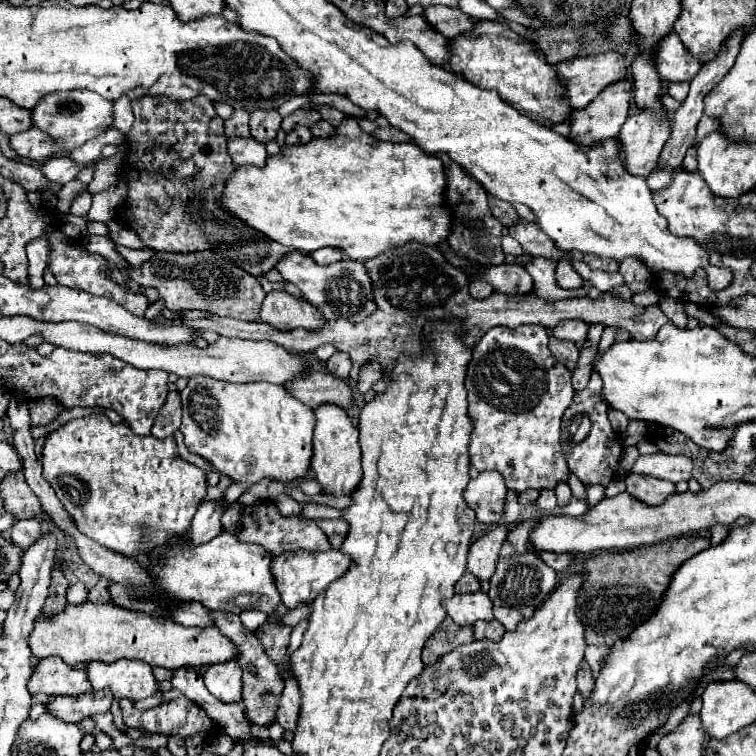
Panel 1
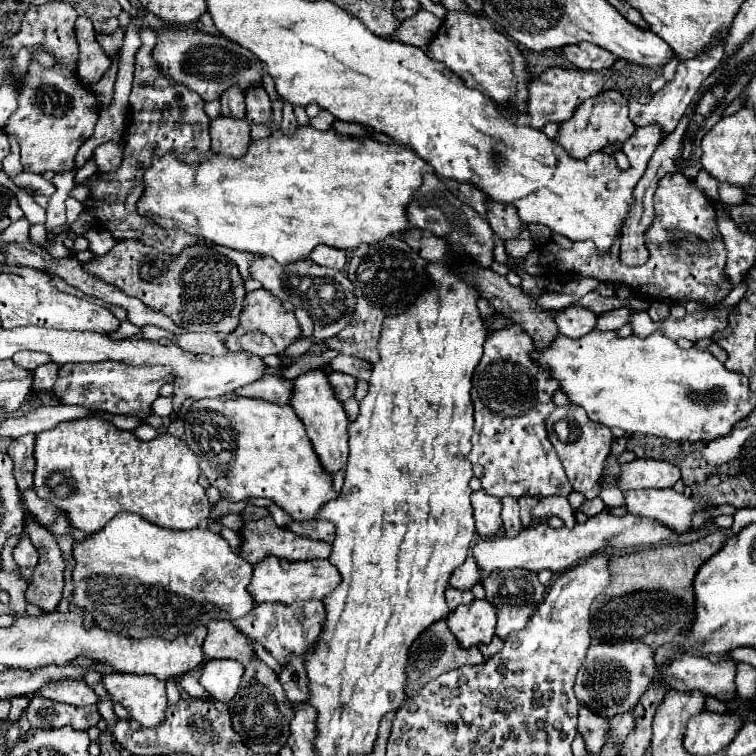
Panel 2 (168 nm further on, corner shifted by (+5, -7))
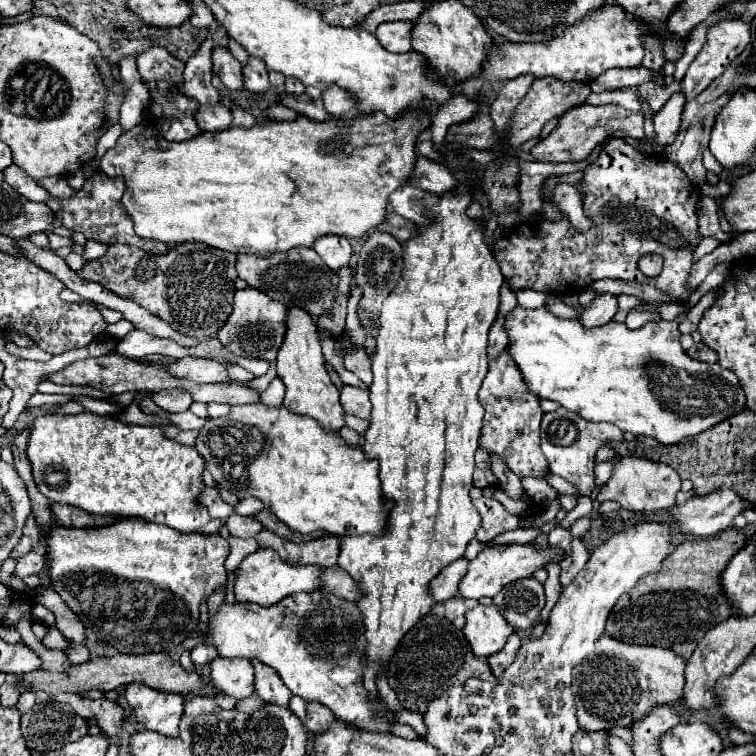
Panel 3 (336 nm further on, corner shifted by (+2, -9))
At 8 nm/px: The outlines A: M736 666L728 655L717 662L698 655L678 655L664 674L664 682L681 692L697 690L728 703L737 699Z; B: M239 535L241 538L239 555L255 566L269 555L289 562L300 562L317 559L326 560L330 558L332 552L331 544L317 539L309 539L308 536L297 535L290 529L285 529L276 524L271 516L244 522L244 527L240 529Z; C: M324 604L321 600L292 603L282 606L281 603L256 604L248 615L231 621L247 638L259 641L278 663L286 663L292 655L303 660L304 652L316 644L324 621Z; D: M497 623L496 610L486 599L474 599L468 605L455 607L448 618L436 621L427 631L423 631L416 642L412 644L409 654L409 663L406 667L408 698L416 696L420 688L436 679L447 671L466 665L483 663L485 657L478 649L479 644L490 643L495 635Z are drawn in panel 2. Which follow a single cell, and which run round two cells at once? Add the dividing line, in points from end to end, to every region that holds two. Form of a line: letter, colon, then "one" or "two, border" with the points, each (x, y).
A: one
B: one
C: one
D: two, border (445, 619), (448, 629), (464, 647), (473, 644), (477, 646)

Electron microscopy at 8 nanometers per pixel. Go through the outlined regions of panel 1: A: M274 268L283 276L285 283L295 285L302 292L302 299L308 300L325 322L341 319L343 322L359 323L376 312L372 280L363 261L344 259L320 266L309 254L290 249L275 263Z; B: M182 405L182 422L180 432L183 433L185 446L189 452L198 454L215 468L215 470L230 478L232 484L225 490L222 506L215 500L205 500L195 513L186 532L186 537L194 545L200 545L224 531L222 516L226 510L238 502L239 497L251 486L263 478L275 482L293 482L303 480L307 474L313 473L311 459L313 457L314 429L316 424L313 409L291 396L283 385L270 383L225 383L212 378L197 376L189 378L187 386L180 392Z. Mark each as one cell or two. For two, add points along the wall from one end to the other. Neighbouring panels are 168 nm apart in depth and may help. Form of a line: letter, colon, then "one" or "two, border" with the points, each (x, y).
A: one
B: one

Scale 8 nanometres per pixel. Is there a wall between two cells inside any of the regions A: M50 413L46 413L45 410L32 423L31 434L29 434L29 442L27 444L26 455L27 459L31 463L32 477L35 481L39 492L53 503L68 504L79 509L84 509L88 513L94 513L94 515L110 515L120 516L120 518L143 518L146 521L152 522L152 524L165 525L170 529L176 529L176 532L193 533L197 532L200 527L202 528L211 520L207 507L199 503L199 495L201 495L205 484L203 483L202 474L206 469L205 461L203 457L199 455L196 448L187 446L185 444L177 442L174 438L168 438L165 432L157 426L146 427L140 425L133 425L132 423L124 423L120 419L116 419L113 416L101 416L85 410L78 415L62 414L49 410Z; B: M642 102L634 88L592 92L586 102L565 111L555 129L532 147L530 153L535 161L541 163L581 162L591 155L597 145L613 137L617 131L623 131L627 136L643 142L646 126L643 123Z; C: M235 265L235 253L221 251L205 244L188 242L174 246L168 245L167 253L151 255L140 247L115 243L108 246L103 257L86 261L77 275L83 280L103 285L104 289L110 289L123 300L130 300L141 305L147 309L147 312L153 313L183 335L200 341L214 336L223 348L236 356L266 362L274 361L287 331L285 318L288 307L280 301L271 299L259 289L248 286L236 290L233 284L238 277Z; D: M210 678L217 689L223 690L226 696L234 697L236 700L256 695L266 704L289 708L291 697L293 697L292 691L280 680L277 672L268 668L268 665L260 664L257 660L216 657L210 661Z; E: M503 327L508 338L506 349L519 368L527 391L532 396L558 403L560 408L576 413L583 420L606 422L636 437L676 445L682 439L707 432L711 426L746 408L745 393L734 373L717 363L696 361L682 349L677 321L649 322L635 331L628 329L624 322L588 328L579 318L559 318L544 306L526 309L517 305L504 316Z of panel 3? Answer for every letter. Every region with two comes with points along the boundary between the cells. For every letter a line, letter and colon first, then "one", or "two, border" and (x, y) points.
A: one
B: two, border (586, 102), (596, 105), (614, 103), (629, 110), (641, 111)
C: two, border (235, 289), (232, 293), (230, 313), (214, 336)
D: two, border (252, 660), (254, 677), (255, 694)
E: one

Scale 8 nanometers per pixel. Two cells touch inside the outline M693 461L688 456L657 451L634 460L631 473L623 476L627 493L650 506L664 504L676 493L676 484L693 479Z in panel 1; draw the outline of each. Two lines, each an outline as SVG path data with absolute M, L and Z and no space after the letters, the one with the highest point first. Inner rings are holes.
M657 451L656 454L640 455L634 460L631 473L652 476L660 480L674 482L693 479L693 461L688 456L672 455Z
M629 473L623 476L623 479L627 487L626 492L650 506L664 504L669 496L676 493L675 483L668 482L668 480L642 476L637 473Z

